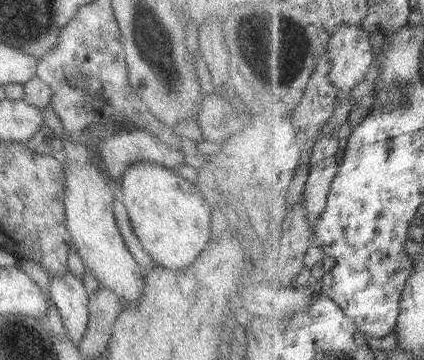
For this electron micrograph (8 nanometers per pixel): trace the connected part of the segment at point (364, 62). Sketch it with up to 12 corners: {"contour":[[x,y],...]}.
{"contour":[[363,27],[330,39],[329,80],[355,88],[375,61]]}

